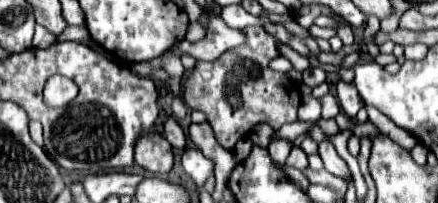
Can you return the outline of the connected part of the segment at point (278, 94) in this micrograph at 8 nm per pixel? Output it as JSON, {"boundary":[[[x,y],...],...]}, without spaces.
{"boundary":[[[249,26],[243,32],[247,34],[243,46],[227,50],[215,62],[197,62],[195,70],[187,74],[183,90],[185,104],[205,112],[217,142],[227,150],[233,150],[235,142],[245,138],[257,124],[269,124],[279,130],[285,122],[295,122],[301,104],[299,88],[285,74],[269,68],[271,58],[279,56],[275,38],[261,26]]]}

